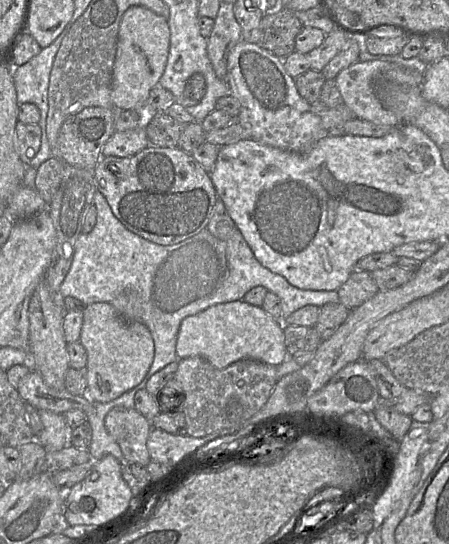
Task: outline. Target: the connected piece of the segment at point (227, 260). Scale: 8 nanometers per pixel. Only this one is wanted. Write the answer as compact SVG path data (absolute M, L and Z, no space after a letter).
M96 189L93 204L97 209L97 221L91 232L86 234L80 233L78 236L75 242L72 263L61 284L60 292L64 297L75 297L82 301L84 306L87 306L96 302L110 303L120 294L125 294L128 291L137 291L143 302L142 323L149 329L155 346L152 365L139 385L110 402L93 402L94 407L92 412L86 414L87 421L92 429L92 440L88 449L92 460L99 461L105 455L112 455L120 462L122 474L122 467L127 466L127 460L124 458L121 448L114 437L107 431L105 427L105 417L108 412L115 407L123 407L126 409L135 408L136 393L146 388L147 382L153 374L178 359L176 354L176 342L180 324L184 318L198 314L216 304L243 300L245 294L257 286L263 286L279 297L281 301L281 322L294 311L306 305L322 307L327 303L339 302L339 297L336 290L316 291L299 289L291 285L283 276L265 268L256 259L237 228L227 240L216 238L205 228L183 242L175 245L163 246L148 241L126 229L113 214L106 198L98 189Z

